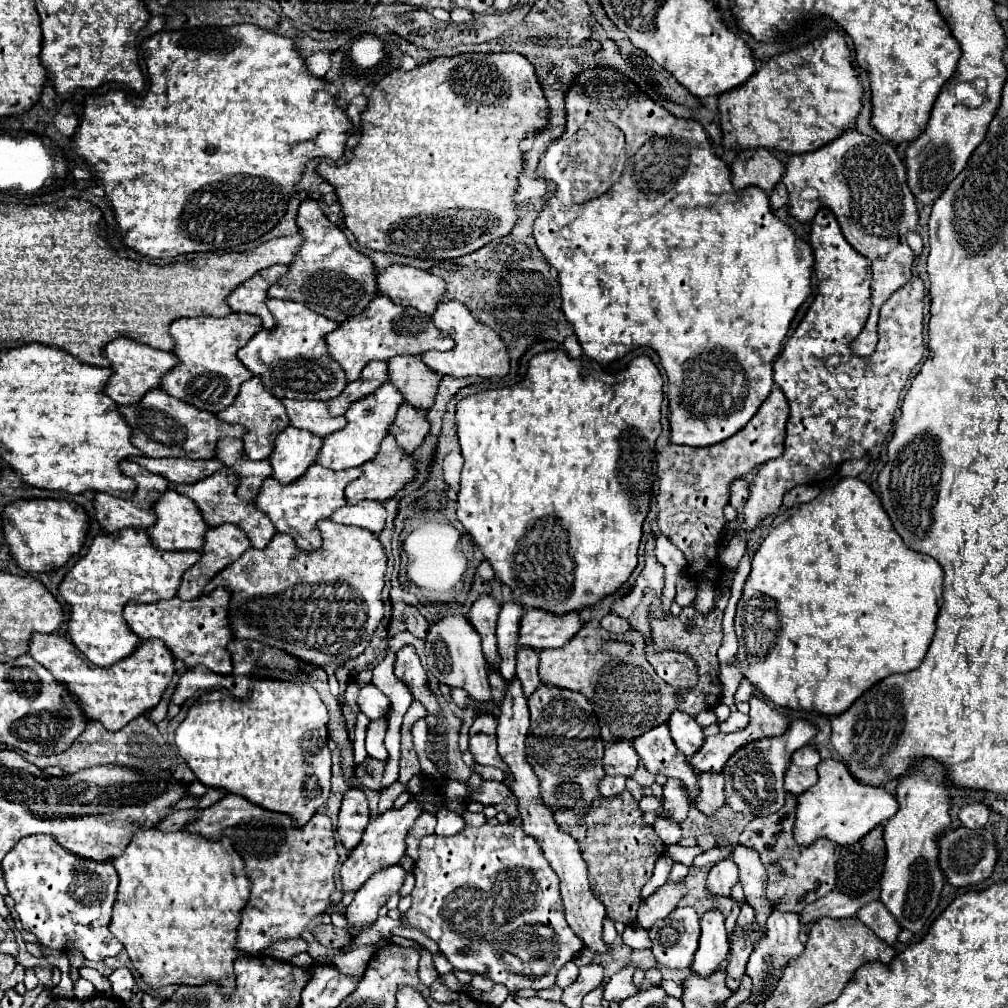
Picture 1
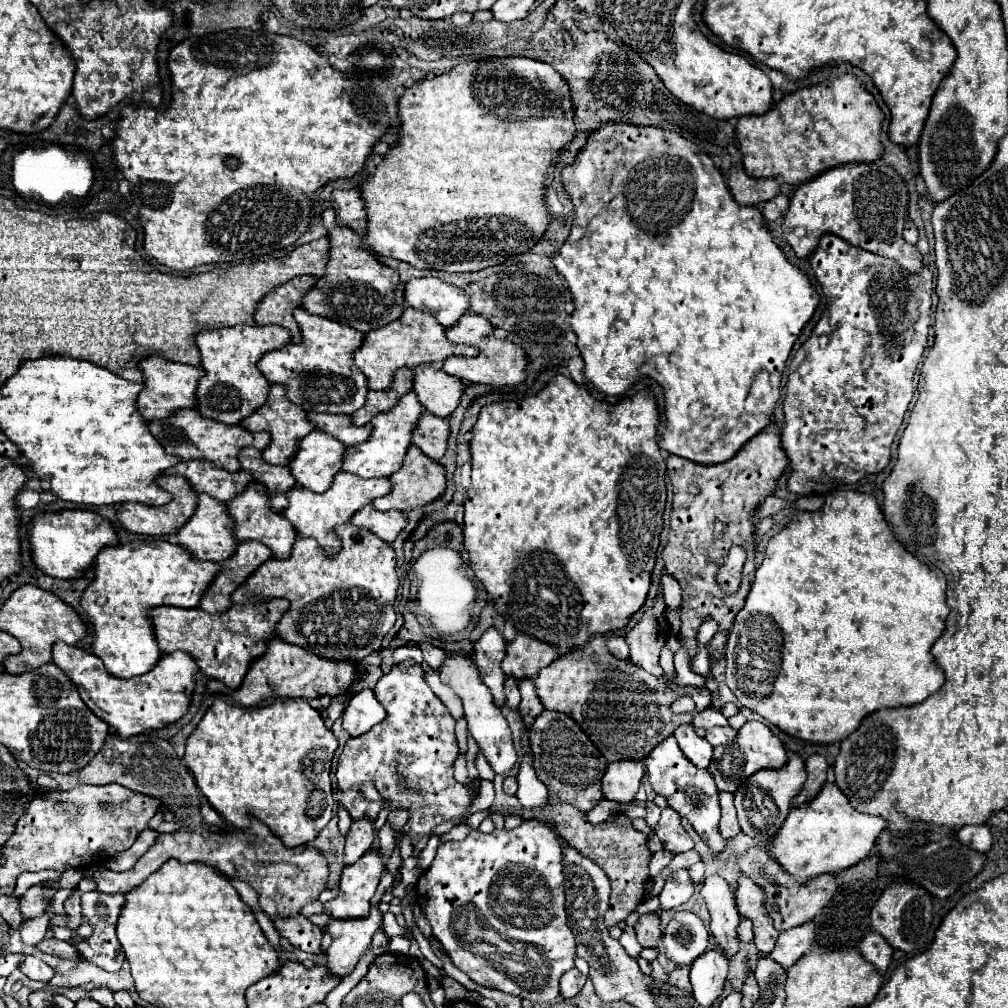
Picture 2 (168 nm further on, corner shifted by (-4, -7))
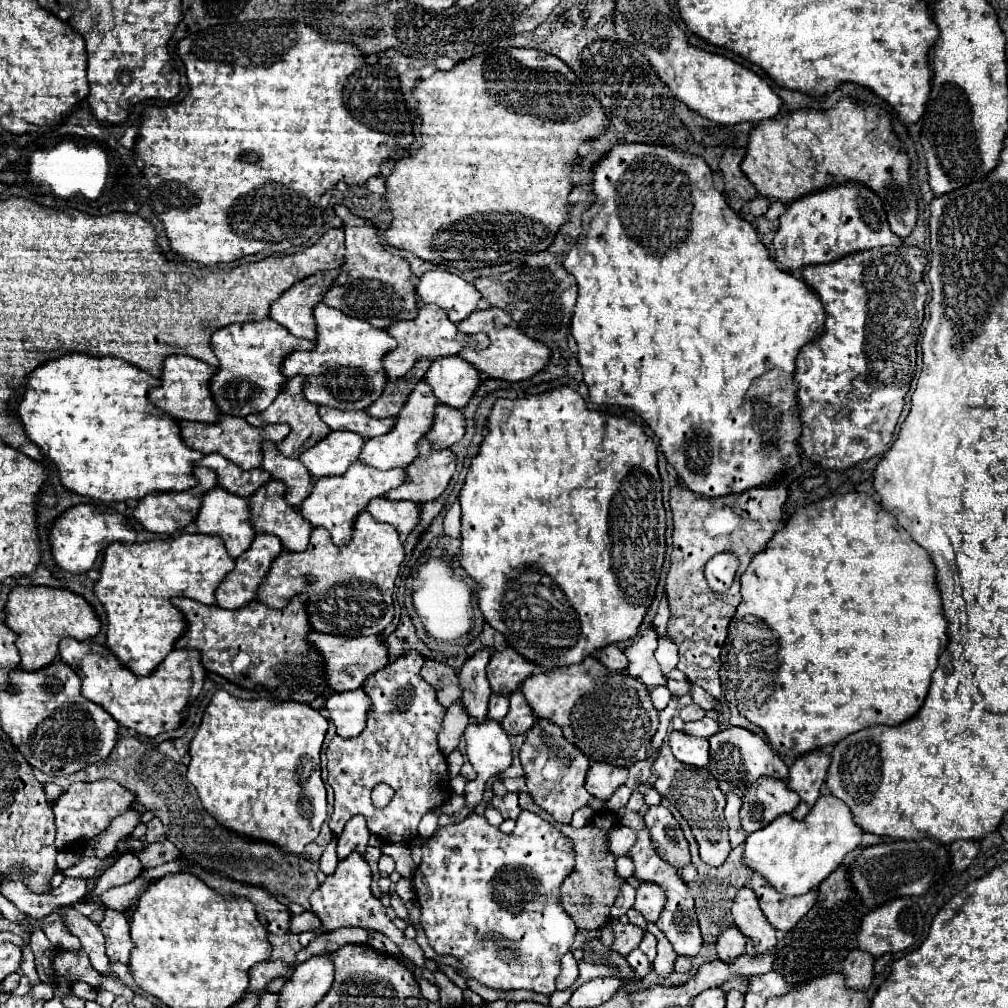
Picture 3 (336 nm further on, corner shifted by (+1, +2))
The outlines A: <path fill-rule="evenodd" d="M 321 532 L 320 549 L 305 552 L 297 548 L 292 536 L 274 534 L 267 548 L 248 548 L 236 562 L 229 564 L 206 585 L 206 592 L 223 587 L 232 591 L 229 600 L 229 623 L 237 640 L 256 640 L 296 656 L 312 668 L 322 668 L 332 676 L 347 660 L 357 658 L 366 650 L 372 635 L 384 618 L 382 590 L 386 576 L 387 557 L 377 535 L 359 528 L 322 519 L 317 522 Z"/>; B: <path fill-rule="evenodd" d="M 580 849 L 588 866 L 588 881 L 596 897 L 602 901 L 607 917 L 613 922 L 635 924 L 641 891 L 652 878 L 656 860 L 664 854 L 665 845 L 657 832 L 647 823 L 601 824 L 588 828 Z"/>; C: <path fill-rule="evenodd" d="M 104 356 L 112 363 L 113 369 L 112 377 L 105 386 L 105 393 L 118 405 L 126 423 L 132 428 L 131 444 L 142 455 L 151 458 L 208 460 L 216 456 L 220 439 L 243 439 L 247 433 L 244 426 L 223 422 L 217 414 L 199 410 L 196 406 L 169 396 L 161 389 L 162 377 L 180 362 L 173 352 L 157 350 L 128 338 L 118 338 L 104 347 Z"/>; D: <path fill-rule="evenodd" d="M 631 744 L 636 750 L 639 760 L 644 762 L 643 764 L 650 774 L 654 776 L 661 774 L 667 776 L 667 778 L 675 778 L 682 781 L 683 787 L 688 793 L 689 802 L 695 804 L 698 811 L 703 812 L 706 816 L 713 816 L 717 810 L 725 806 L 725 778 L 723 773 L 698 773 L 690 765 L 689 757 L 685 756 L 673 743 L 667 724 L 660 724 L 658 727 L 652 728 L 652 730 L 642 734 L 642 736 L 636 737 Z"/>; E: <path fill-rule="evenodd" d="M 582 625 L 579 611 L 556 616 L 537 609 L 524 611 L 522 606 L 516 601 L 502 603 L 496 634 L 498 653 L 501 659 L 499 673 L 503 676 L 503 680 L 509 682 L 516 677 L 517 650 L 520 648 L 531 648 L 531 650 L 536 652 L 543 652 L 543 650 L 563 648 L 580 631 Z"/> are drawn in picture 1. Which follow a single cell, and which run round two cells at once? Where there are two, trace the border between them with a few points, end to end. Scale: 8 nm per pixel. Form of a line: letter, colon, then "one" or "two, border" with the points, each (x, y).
A: one
B: one
C: two, border (160, 388), (150, 389), (137, 403), (119, 407)
D: two, border (698, 773), (699, 791), (696, 795), (695, 803)
E: two, border (524, 611), (520, 617), (517, 632), (516, 645), (519, 648)

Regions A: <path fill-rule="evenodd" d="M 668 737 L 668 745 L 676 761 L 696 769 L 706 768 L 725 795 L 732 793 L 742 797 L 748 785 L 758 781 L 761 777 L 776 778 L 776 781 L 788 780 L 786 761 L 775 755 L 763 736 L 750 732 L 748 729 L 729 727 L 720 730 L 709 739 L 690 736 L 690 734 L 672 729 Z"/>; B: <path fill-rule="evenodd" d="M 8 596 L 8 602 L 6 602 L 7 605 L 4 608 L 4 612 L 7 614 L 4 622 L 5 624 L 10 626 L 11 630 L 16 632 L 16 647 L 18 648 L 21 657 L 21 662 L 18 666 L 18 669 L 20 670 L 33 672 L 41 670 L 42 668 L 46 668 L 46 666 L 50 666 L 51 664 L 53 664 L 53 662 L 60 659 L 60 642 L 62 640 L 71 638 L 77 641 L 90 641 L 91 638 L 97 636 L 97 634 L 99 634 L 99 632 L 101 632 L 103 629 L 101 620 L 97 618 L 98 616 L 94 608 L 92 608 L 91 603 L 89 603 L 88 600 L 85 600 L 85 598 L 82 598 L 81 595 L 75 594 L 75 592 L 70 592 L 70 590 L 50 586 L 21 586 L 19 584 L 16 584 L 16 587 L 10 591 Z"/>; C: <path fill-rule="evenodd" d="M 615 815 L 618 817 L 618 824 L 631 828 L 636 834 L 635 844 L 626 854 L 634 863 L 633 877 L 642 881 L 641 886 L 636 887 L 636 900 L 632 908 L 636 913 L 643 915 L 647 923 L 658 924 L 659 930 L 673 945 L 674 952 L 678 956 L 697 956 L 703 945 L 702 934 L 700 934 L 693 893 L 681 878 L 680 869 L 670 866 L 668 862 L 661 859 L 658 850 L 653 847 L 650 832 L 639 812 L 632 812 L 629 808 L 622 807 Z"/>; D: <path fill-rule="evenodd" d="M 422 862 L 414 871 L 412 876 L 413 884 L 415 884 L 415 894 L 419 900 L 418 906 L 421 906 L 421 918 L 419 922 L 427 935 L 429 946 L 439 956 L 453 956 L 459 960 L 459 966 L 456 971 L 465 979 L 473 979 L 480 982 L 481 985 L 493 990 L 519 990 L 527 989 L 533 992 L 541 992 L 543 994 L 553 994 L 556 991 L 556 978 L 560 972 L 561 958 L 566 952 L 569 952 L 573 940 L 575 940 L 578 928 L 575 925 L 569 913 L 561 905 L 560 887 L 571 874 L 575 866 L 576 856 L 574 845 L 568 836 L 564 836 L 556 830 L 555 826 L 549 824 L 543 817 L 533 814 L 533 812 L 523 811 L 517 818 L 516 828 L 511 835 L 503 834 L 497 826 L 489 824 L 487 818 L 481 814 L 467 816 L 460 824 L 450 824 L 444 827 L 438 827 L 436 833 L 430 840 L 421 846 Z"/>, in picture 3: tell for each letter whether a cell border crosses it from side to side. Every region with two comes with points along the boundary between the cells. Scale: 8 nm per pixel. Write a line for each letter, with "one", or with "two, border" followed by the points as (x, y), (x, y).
A: two, border (708, 739), (708, 760), (705, 767)
B: one
C: two, border (642, 883), (655, 883), (666, 895), (666, 901), (658, 915), (657, 923)
D: one

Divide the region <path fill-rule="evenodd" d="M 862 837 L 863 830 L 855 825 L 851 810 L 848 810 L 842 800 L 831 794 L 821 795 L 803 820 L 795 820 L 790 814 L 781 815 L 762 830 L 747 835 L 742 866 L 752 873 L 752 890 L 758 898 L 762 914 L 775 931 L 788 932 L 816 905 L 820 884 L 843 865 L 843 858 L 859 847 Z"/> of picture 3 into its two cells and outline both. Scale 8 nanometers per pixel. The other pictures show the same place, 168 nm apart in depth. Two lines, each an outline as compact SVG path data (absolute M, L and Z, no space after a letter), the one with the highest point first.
M821 795L817 803L806 814L805 819L798 821L792 818L790 814L781 815L772 820L762 830L747 835L741 859L742 866L744 869L748 869L750 873L760 874L760 877L763 877L764 881L768 883L768 886L771 886L780 894L787 897L802 896L810 893L810 891L818 890L820 884L843 865L843 858L851 850L859 847L862 837L863 830L855 825L851 810L848 810L844 802L836 798L835 795Z
M752 873L752 890L760 904L762 914L775 931L786 933L816 905L818 890L802 896L787 897L768 886L760 874Z

